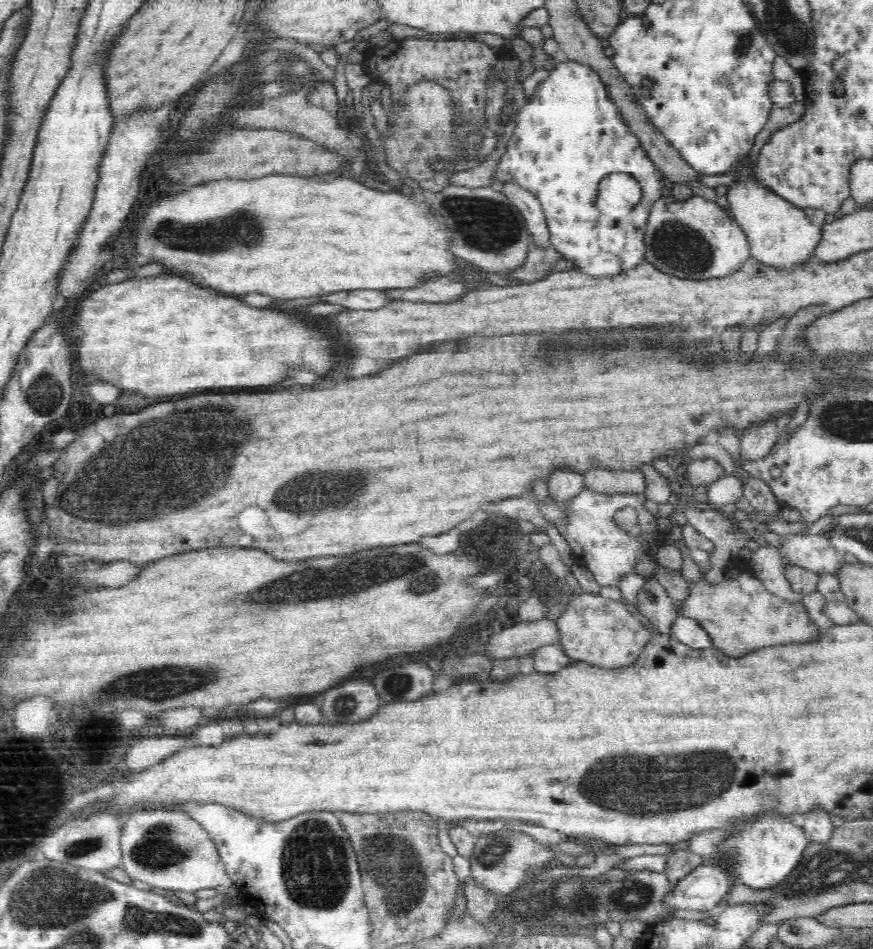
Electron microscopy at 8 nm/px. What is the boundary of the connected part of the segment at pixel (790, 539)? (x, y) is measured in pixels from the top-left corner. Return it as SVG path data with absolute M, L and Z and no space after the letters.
M786 535L786 543L780 547L784 558L791 565L819 574L838 577L844 568L843 554L838 552L828 536Z

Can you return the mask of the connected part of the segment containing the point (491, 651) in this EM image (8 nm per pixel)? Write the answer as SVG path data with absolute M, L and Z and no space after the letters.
M559 620L518 622L502 632L493 632L486 653L493 658L521 659L532 657L542 648L561 645Z

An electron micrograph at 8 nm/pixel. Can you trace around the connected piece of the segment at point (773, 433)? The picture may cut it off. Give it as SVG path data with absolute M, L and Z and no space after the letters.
M768 424L760 430L750 430L750 434L746 434L741 442L741 461L743 464L748 462L760 462L764 458L768 458L772 454L772 450L778 445L778 430L774 428L774 424Z

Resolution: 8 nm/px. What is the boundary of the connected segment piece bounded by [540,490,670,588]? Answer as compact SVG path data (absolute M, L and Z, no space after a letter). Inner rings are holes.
M582 490L574 502L570 504L570 520L568 528L559 524L559 512L551 506L551 500L540 504L540 511L546 519L551 520L558 527L560 534L564 535L570 546L574 558L593 572L596 582L602 588L620 588L622 580L626 576L632 576L638 572L638 564L644 556L650 556L656 561L656 552L664 546L670 546L668 542L669 532L660 530L658 517L654 516L644 506L645 499L641 496L628 496L627 494L592 494ZM626 506L634 507L638 512L640 534L631 536L624 532L614 522L614 514Z

